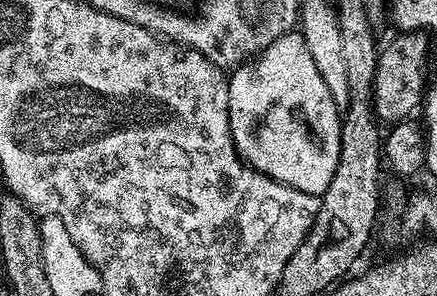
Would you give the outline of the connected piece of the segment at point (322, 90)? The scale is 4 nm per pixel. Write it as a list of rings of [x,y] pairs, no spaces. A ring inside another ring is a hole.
[[[288,33],[277,37],[277,41],[270,43],[264,51],[260,51],[257,57],[252,57],[245,63],[239,64],[230,72],[227,88],[229,89],[229,129],[235,151],[239,154],[247,166],[252,167],[254,171],[259,171],[262,175],[268,175],[273,181],[289,185],[293,189],[301,189],[301,193],[310,195],[323,195],[325,189],[329,189],[329,181],[333,181],[337,161],[339,160],[339,150],[341,149],[341,112],[337,105],[333,103],[325,82],[317,71],[313,59],[310,57],[309,49],[306,48],[305,41],[299,33]]]

